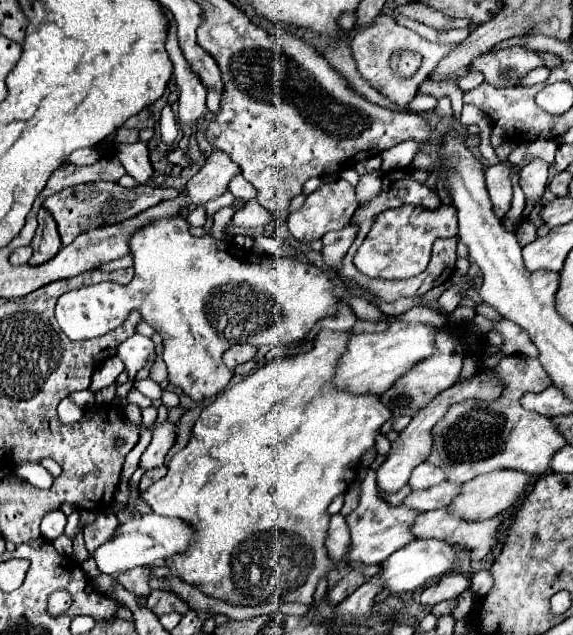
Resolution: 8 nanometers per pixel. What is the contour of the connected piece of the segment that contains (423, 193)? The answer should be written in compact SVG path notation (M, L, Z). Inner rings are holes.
M391 170L383 174L381 192L357 208L357 212L351 218L351 224L357 224L357 236L365 238L371 228L371 220L375 220L375 216L381 210L389 210L404 204L434 209L440 203L437 192L427 188L425 184L419 184L409 170Z

